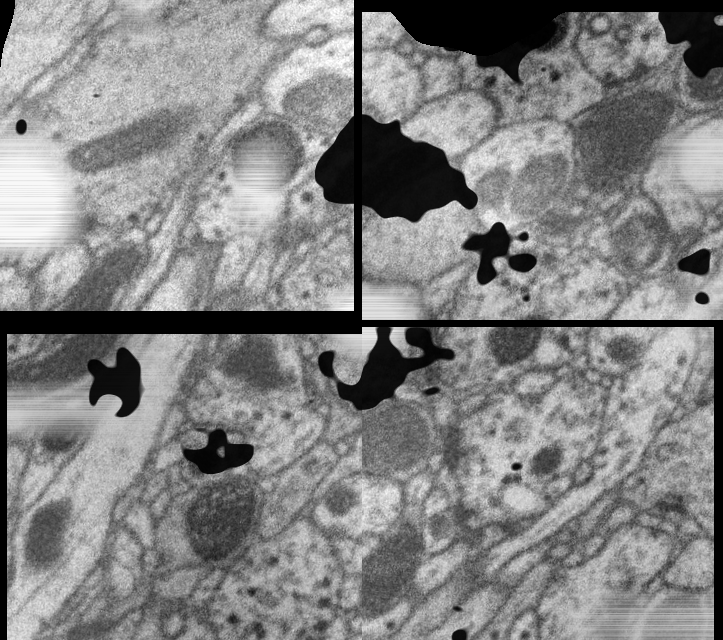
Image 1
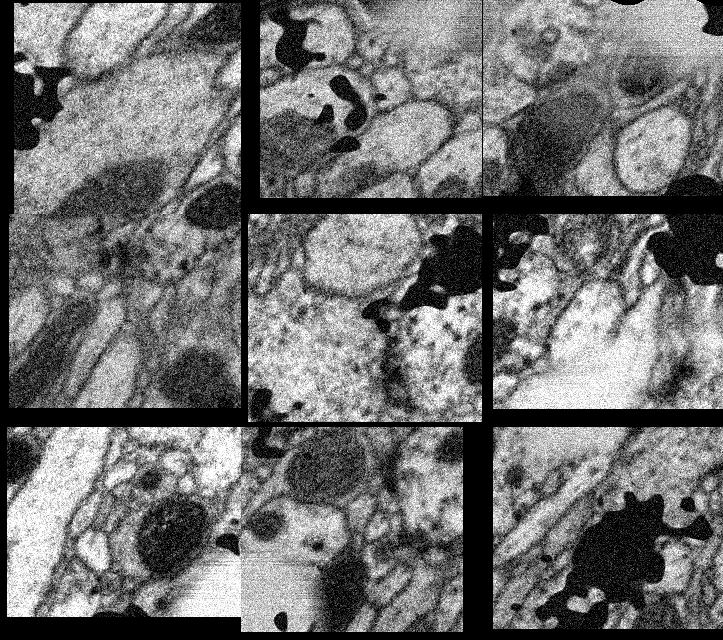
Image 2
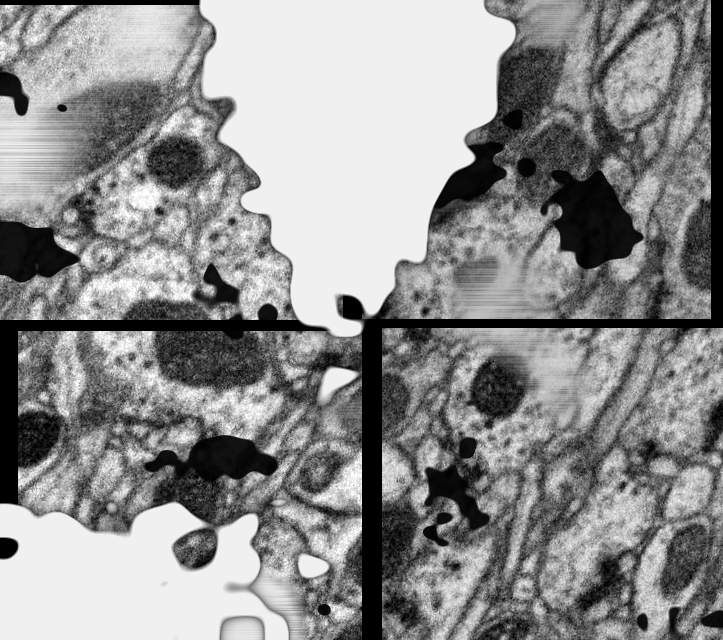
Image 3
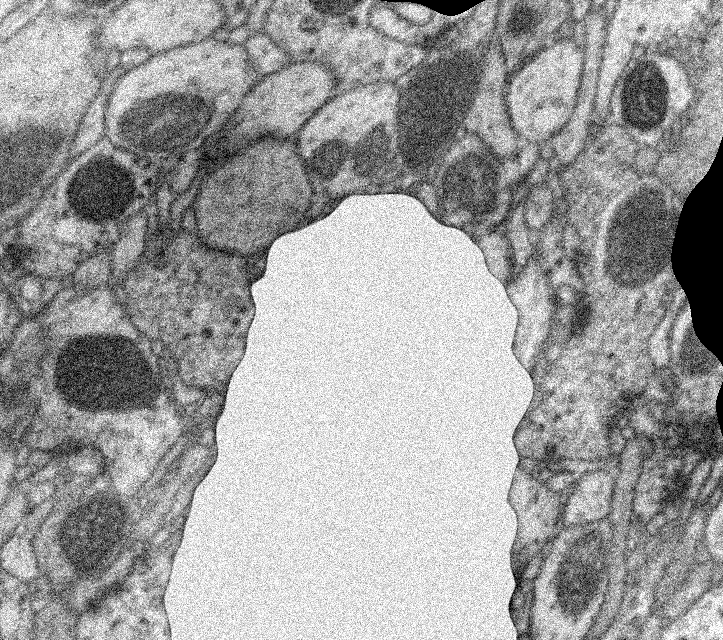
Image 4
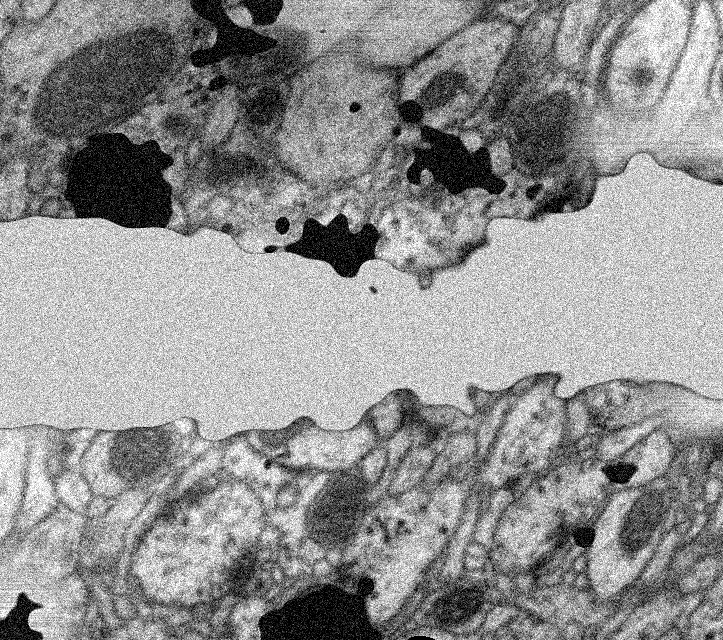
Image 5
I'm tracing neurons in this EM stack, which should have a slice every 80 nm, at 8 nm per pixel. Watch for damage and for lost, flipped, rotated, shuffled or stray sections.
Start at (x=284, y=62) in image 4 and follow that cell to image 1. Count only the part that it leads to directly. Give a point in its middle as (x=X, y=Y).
(x=441, y=76)

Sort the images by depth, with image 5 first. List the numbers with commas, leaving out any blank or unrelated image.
5, 3, 4, 2, 1

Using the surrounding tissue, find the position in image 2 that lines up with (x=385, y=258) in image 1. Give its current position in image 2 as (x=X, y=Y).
(x=330, y=286)

